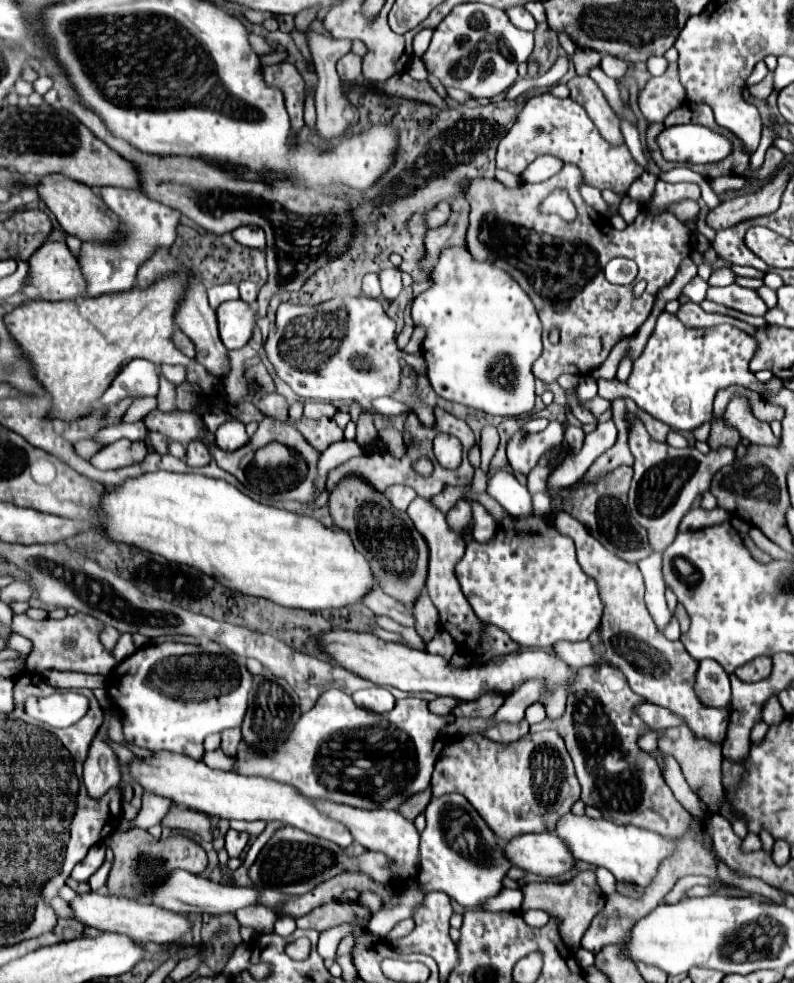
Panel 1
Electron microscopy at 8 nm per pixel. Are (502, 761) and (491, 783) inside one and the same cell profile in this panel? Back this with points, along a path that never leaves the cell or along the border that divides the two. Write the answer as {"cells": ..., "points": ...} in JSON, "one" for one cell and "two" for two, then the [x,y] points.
{"cells":"one","points":[[504,775]]}

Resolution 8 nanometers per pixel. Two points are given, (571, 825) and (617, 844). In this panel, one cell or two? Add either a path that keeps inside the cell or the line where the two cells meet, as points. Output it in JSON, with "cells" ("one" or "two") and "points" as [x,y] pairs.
{"cells":"one","points":[[594,839]]}

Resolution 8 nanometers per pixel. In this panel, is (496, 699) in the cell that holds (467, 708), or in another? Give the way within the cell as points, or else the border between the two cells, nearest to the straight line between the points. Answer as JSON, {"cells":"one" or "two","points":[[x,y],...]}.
{"cells":"one","points":[[481,706]]}

